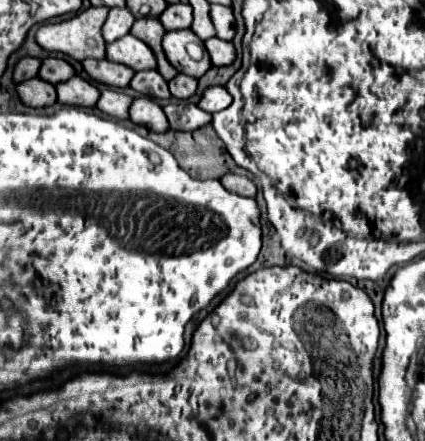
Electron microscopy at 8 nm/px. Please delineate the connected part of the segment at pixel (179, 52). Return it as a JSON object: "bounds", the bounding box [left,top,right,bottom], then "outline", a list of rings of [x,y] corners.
{"bounds":[163,29,213,79],"outline":[[[183,29],[183,31],[167,31],[165,37],[163,37],[163,49],[165,49],[165,55],[169,59],[169,63],[179,71],[179,73],[185,73],[185,75],[191,75],[195,79],[203,77],[213,65],[211,65],[211,59],[205,51],[203,59],[201,61],[193,61],[189,55],[187,55],[187,43],[195,41],[197,45],[203,45],[203,41],[199,37],[195,37],[195,33],[191,33],[189,29]]]}

